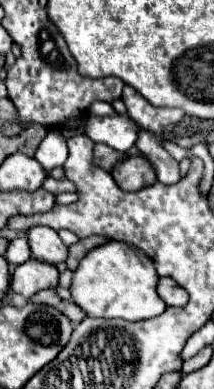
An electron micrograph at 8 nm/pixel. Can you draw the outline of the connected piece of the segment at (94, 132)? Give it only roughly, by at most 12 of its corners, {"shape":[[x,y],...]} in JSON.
{"shape":[[127,115],[89,117],[85,135],[129,151],[141,127]]}

